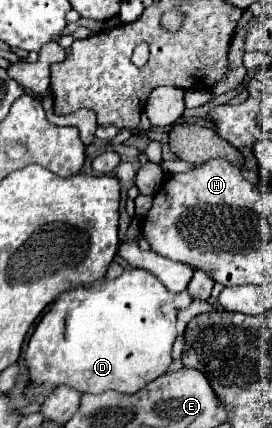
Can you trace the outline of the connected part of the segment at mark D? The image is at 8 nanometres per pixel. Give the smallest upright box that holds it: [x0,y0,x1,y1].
[24,268,176,394]

